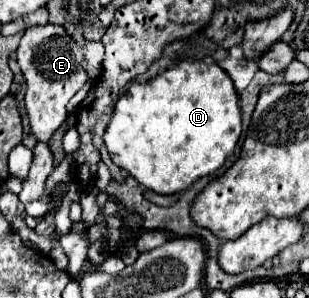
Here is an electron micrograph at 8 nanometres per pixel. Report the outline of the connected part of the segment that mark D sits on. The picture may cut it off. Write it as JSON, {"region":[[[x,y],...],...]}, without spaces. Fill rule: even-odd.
{"region":[[[185,59],[147,83],[133,83],[117,101],[111,123],[105,131],[105,145],[113,163],[135,177],[143,187],[173,195],[189,189],[199,177],[215,173],[235,151],[241,137],[239,95],[231,77],[209,59]]]}

